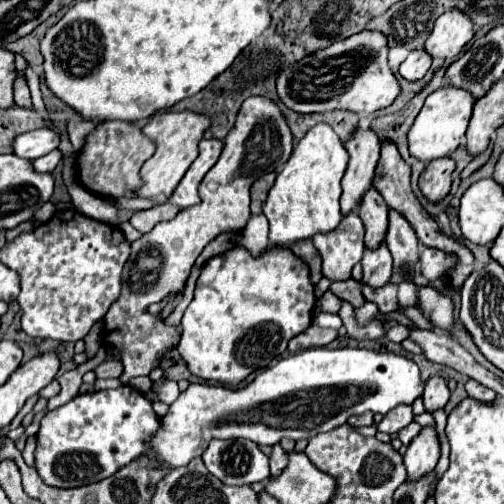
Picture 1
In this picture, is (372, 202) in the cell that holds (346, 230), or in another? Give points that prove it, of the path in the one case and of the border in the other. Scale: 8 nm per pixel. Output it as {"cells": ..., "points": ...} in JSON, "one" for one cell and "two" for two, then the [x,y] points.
{"cells":"two","points":[[357,209],[359,217],[361,217],[361,221],[364,225],[364,244],[366,246]]}

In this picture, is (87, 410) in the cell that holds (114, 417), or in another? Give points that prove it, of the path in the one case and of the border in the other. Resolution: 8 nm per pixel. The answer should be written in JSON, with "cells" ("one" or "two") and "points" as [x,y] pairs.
{"cells":"one","points":[[100,407]]}

